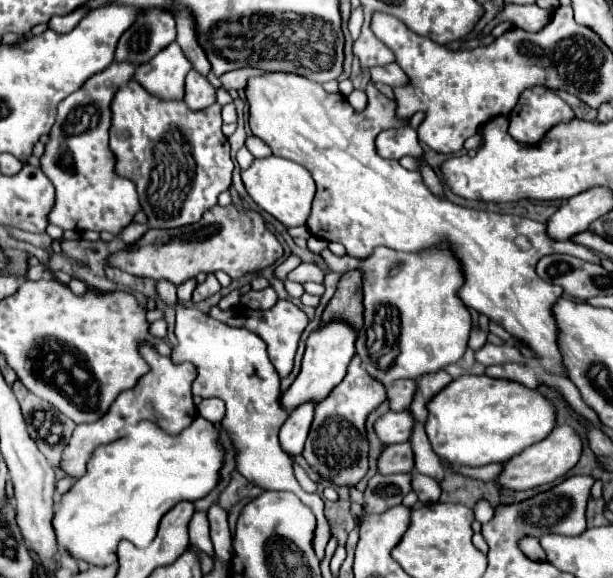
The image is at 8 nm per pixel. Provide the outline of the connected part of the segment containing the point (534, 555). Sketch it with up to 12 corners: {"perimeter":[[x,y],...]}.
{"perimeter":[[522,537],[522,553],[530,559],[546,561],[544,549],[536,537]]}

